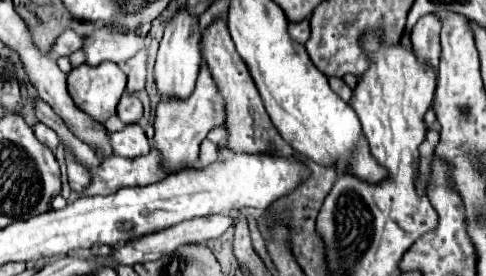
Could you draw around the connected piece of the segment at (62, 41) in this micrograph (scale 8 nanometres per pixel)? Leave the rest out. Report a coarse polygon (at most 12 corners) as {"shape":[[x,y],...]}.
{"shape":[[65,30],[57,38],[51,52],[71,56],[81,50],[83,36]]}

